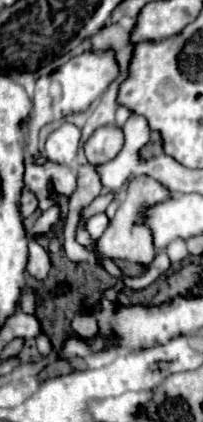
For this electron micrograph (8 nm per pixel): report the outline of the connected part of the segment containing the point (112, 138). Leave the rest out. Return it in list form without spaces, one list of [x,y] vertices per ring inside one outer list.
[[[116,125],[98,127],[84,145],[84,155],[90,165],[106,163],[118,155],[124,143],[124,133]]]

